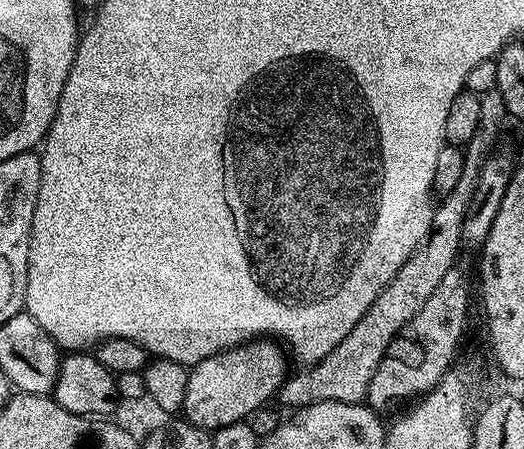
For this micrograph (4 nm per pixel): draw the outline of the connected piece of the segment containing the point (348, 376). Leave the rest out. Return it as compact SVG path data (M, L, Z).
M492 89L479 97L480 118L476 131L464 147L461 177L457 184L445 194L435 206L433 220L430 222L430 232L426 240L415 250L398 269L397 275L377 296L369 311L357 322L356 327L349 332L341 343L323 357L314 366L304 369L303 373L290 375L284 379L283 385L276 393L276 401L291 410L319 402L362 403L366 399L368 385L371 383L373 372L379 367L380 361L387 353L387 348L404 326L424 306L425 301L433 294L442 277L447 271L454 269L457 250L462 245L462 235L465 212L476 190L477 176L483 167L484 160L490 157L496 147L496 140L501 132L504 120L507 120L507 109L501 99L499 90Z

